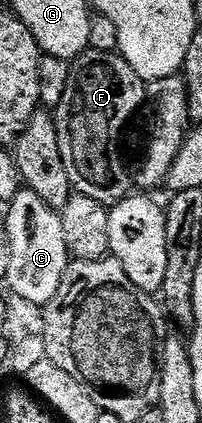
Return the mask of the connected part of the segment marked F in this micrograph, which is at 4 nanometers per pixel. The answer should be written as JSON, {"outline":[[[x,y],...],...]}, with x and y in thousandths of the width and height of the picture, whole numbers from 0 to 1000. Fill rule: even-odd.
{"outline":[[[431,116],[351,149],[347,189],[327,189],[327,220],[307,227],[307,246],[267,255],[277,310],[287,312],[287,350],[307,350],[307,388],[327,388],[327,416],[347,416],[361,452],[406,463],[446,463],[446,473],[485,473],[525,489],[559,489],[644,459],[644,402],[614,395],[594,376],[594,345],[554,329],[673,267],[693,248],[723,241],[723,196],[663,170],[663,161],[609,128],[550,118]]]}

